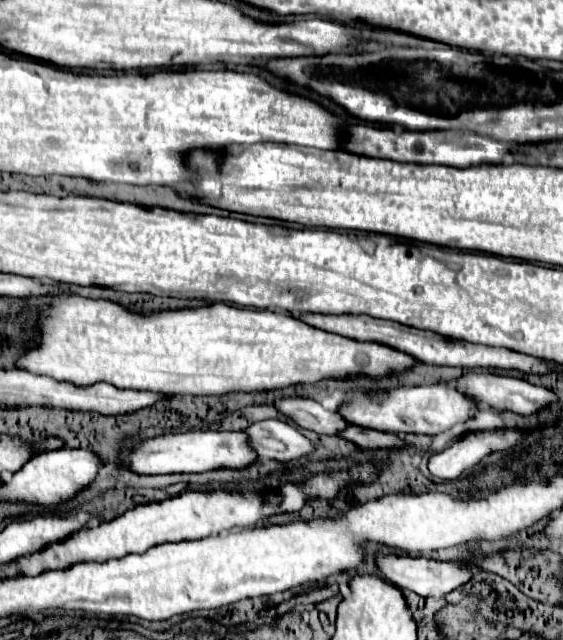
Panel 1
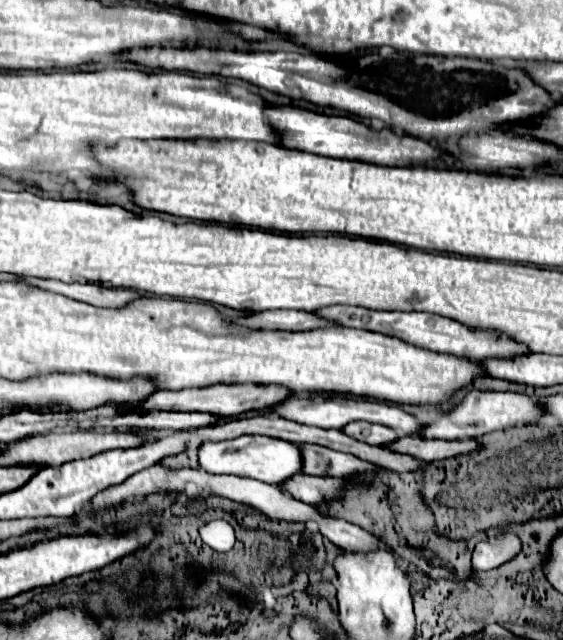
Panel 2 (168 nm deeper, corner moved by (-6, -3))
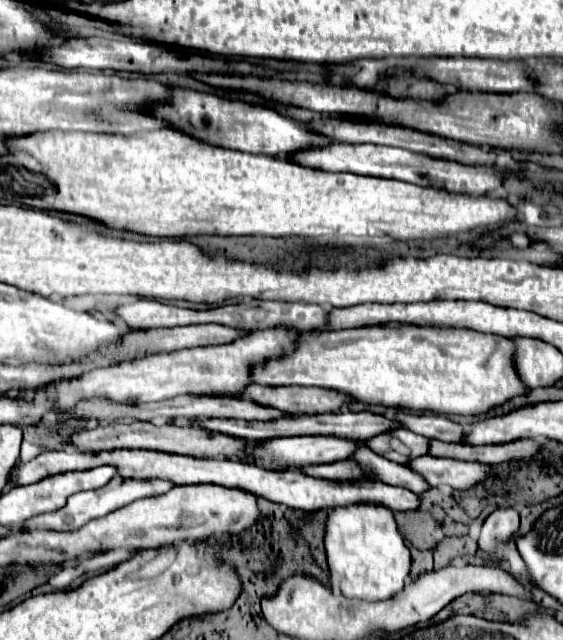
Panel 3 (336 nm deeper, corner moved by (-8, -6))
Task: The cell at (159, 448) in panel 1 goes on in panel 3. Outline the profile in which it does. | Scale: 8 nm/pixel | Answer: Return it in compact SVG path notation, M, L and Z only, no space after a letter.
M306 435L306 437L280 437L280 439L268 439L258 443L250 453L252 461L262 465L264 469L272 471L286 471L294 467L304 467L304 465L318 465L318 463L328 463L328 461L342 461L348 459L360 443L344 437L334 437L334 435Z

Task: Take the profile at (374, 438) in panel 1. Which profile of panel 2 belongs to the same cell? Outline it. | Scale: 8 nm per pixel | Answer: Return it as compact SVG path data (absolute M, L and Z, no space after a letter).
M402 436L390 444L384 444L384 448L398 452L398 454L408 454L422 462L432 462L432 460L444 460L444 458L452 458L456 454L472 452L478 448L478 442L474 442L474 440L448 442L448 440L424 440L418 436Z

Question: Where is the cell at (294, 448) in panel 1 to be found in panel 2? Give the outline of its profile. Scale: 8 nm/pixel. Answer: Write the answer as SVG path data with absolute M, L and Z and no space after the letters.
M298 444L300 448L300 454L302 454L302 474L308 474L308 476L350 476L350 474L356 474L356 472L362 472L362 470L370 470L370 466L374 464L368 464L368 462L362 462L360 458L352 456L352 454L344 454L344 452L336 452L336 450L330 450L330 448L324 448L324 446L318 446L318 444Z

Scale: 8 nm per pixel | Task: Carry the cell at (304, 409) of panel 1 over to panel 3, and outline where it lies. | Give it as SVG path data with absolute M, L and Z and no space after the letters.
M404 427L376 435L368 439L366 443L374 453L386 457L388 461L400 463L400 465L408 465L412 459L428 455L428 449L430 449L428 437L416 435Z

